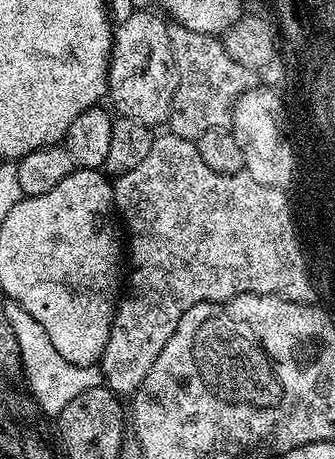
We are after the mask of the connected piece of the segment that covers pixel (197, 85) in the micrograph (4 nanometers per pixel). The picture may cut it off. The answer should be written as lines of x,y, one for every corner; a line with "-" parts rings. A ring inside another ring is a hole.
179,27
170,28
170,43
178,71
178,87
166,122
174,135
187,141
198,140
206,131
231,126
232,106
250,88
250,71
224,50
223,40
211,33
195,33

